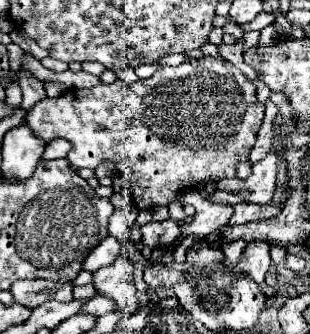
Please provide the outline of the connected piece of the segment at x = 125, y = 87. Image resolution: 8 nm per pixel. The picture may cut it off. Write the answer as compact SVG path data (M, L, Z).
M203 57L177 67L163 67L153 77L135 83L115 79L111 85L101 83L91 89L67 89L57 99L45 97L27 113L27 123L31 119L31 129L45 141L55 137L69 139L73 147L67 153L67 161L75 169L95 169L105 159L117 161L123 175L129 177L135 205L139 209L151 209L155 205L169 205L179 191L193 189L199 183L215 183L225 177L235 179L239 163L249 161L249 151L265 115L263 111L265 105L259 105L255 85L237 67Z

